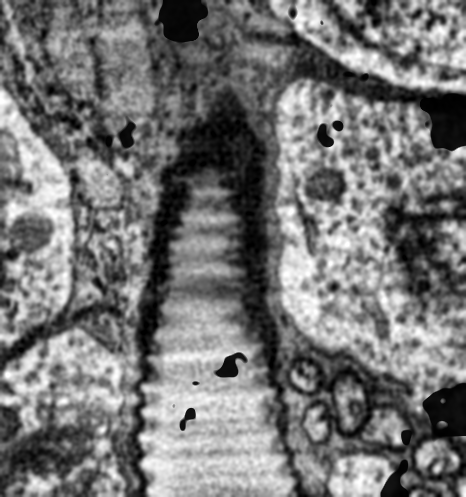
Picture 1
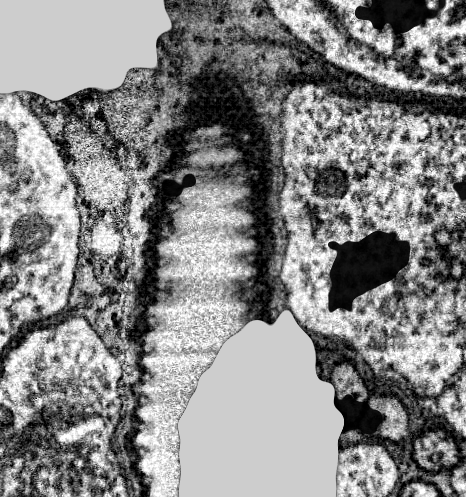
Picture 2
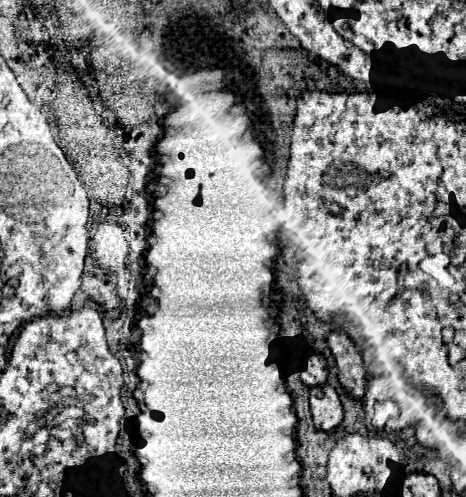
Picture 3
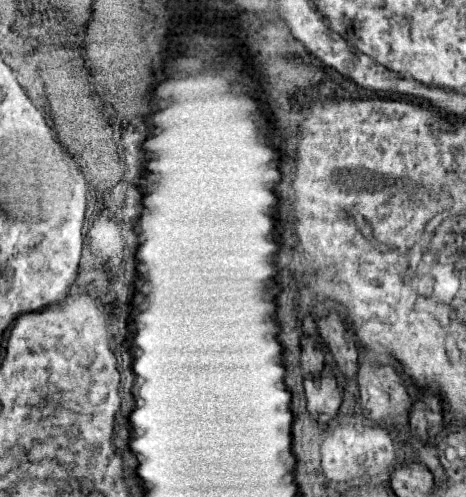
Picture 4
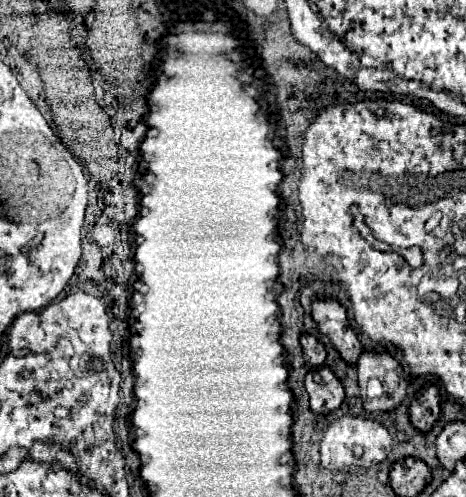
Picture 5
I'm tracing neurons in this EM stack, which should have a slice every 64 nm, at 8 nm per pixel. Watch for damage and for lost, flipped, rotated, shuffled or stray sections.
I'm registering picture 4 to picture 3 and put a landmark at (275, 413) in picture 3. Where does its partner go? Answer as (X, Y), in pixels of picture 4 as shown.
(271, 408)

